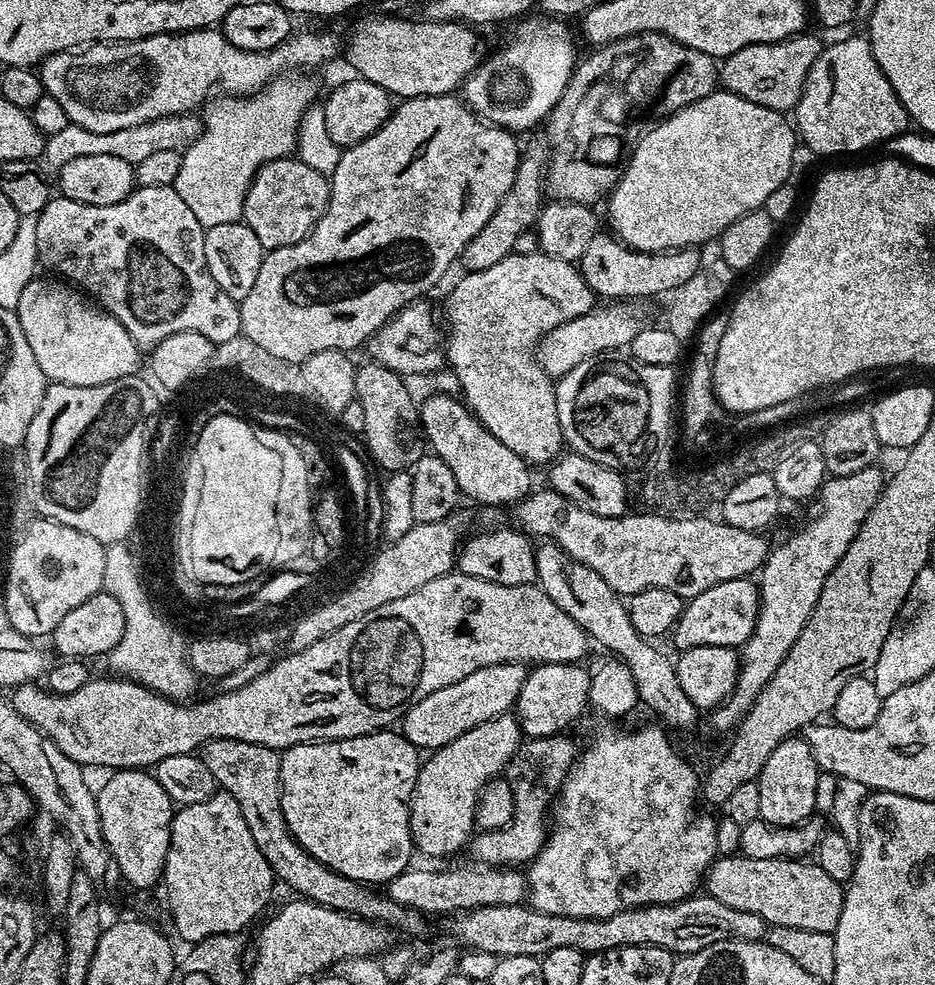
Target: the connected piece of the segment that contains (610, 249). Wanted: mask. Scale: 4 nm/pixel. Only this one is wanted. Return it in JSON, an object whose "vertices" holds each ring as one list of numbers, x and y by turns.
{"vertices":[[601,230,596,233,594,242,586,246,586,254,582,254,578,267,593,293,599,297,609,296,607,299,612,302,624,302,632,298,628,296,663,297,672,293,700,269,702,256,698,253,699,251,691,248,670,252,639,252,615,235]]}

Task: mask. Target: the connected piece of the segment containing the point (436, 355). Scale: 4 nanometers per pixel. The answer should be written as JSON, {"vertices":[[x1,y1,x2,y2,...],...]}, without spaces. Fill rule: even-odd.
{"vertices":[[428,302,409,304,396,313,375,337,368,341,366,351,377,364,394,370,405,378,428,376,446,364,446,344,442,339,442,328,436,325,436,316]]}

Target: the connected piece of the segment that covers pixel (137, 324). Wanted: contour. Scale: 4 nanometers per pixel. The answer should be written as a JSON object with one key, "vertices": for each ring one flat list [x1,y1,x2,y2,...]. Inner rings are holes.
{"vertices":[[137,186,122,202,114,202,114,206,90,206,57,195,40,211,36,225,39,263,52,271,49,273,83,290,99,307,122,322,126,334,141,349,150,350,162,338,182,334,182,330,194,330,194,334,202,334,214,346,241,335,239,303,210,278,204,249,206,230,175,187]]}

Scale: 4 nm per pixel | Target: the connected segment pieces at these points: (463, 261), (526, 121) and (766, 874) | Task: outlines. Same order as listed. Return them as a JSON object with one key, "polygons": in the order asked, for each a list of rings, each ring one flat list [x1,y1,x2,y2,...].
{"polygons":[[[543,147,533,152,525,151,520,158,520,166,516,171,514,186,506,192,498,210,490,218,490,222,474,234,472,241,459,258,458,264,464,272,490,270,490,266,498,266,502,258,511,256,517,251,519,239,531,233,536,227,536,219,540,217,540,209,546,203,546,181,548,179,549,153]],[[532,14,527,18,521,19,519,23,515,25,516,28,512,32,512,37,509,38,508,41,505,42,504,45,501,46,500,49,497,50,496,53,493,54,492,57,481,59,480,65,472,71,468,75,467,80,464,81,462,85,462,99,465,104,468,105,469,108,472,109,473,112,476,113,477,116,480,117,481,120,486,120,490,124,497,124,500,128,507,128,509,132,513,134,520,134,520,131,523,128,532,128,536,123,547,121,548,115,552,113,552,107,558,103,558,101,562,98,562,94,566,90,566,86,570,82,570,78,572,77,572,69,575,68,578,64,578,55,576,56,576,48,572,45,572,32,567,28,565,21,563,19,548,16,545,14]],[[743,854,721,855,709,868,706,877,707,895,718,898,718,902,726,902,726,906,734,906,736,910,750,910,750,914,758,914,770,926,790,926,794,930,835,933,838,922,842,918,845,891,845,885,830,878,830,874,822,870,822,866,818,866,815,862,805,862,800,858,750,858]]]}

